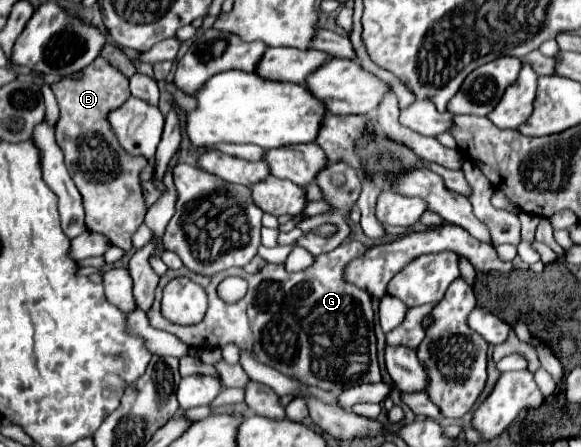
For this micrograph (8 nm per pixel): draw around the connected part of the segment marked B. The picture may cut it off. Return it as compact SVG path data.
M104 57L94 59L80 71L80 77L72 75L70 85L60 85L60 117L56 123L56 141L64 151L64 159L80 195L84 197L86 227L90 231L106 235L112 245L130 251L132 235L144 223L146 201L142 195L140 173L148 161L140 155L130 155L120 143L108 123L108 113L118 109L130 97L128 77L112 67Z

